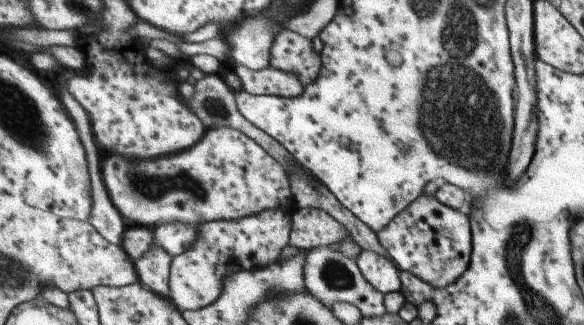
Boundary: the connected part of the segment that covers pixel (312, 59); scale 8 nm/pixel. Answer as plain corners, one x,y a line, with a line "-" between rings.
282,28
282,32
278,32
274,40
270,64
274,68
282,69
282,72
298,76
305,86
314,84
323,71
320,52
314,52
312,38
306,38
286,28

